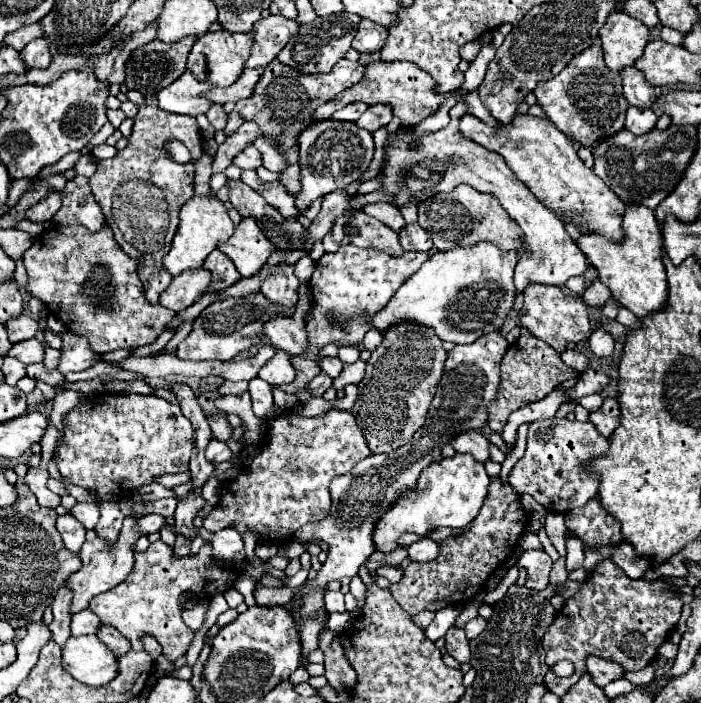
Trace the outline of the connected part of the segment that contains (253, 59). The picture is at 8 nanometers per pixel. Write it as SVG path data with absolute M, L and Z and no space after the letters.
M269 15L259 19L253 27L253 51L245 63L245 67L265 67L277 53L285 47L285 43L297 33L299 23L285 19L283 15Z

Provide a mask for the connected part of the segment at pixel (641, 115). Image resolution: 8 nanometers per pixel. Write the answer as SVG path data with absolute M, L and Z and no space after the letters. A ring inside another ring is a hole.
M629 107L625 117L625 129L629 129L633 135L649 133L657 123L657 115L653 109L637 109Z

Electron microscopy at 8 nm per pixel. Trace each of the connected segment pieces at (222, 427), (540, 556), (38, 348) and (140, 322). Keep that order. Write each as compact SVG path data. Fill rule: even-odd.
M213 415L213 417L209 419L209 425L211 425L211 431L213 431L213 437L219 437L221 441L227 441L227 439L231 437L231 433L233 433L233 429L231 429L231 425L227 423L225 417Z
M525 551L519 557L517 565L527 571L525 587L541 591L541 589L545 589L549 585L549 573L551 573L553 561L545 551Z
M29 339L29 341L21 341L21 343L15 343L9 351L7 351L7 357L15 357L19 359L21 363L29 365L29 363L39 363L43 361L43 345L37 341L37 339Z
M77 225L49 227L33 239L23 263L31 295L39 297L69 331L83 335L97 355L153 343L175 315L161 305L147 303L137 277L137 259L125 255L109 225L97 233Z

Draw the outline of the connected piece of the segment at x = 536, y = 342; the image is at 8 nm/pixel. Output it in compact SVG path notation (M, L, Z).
M521 329L521 337L507 349L503 361L501 361L501 383L499 383L499 391L495 401L489 405L489 427L497 433L503 431L507 417L517 411L519 407L543 399L549 391L553 391L553 387L561 385L561 381L571 379L579 375L575 369L567 367L559 353L553 351L553 347L549 347L545 341L537 339L535 335L531 335L527 329Z

